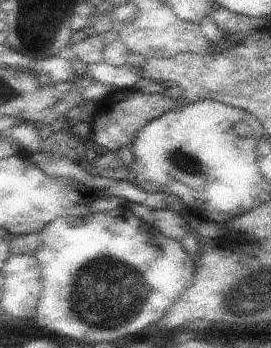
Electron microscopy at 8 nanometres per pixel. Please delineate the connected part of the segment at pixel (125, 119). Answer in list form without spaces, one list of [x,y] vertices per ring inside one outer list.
[[[118,88],[96,104],[96,110],[94,110],[94,116],[90,122],[92,124],[92,142],[118,154],[118,150],[130,148],[134,144],[136,136],[148,122],[160,118],[166,112],[172,112],[174,106],[182,106],[182,104],[184,104],[182,96],[178,100],[172,100],[164,94],[140,94],[134,88],[130,88],[130,90]]]

